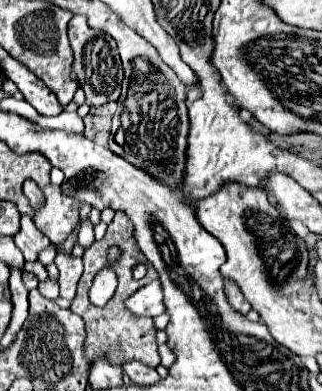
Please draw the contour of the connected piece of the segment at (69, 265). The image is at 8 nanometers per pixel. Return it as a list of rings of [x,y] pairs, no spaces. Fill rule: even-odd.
[[[57,251],[55,265],[57,265],[57,269],[59,269],[61,297],[72,300],[76,295],[79,277],[81,277],[81,259],[73,257],[71,253]]]

